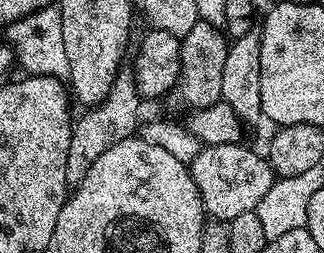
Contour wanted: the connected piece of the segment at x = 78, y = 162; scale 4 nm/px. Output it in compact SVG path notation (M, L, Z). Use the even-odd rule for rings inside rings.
M129 68L118 70L115 84L107 94L107 100L103 100L98 106L88 107L84 111L85 115L78 117L73 123L71 148L67 148L67 180L70 187L76 188L81 183L91 164L95 164L95 160L99 160L99 156L103 156L107 148L138 133L139 123L142 121L141 105L143 99L137 90L137 75Z

